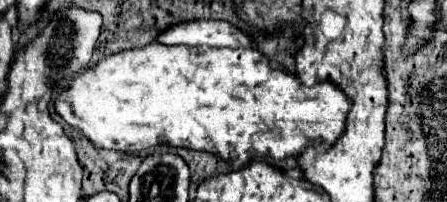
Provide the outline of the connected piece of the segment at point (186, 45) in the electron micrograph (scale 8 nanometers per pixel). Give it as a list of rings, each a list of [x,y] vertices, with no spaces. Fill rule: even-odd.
[[[200,19],[180,23],[166,29],[158,41],[140,49],[122,51],[100,59],[98,65],[74,77],[70,87],[60,93],[56,99],[56,111],[64,117],[66,123],[78,127],[96,147],[140,153],[158,143],[168,143],[172,147],[210,151],[236,165],[244,165],[246,157],[270,157],[276,161],[298,157],[308,147],[314,147],[318,153],[326,153],[346,129],[346,117],[352,109],[352,99],[336,83],[324,79],[312,87],[302,85],[296,73],[290,73],[284,65],[270,61],[262,51],[250,49],[254,43],[252,35],[244,33],[240,27],[228,21]]]

